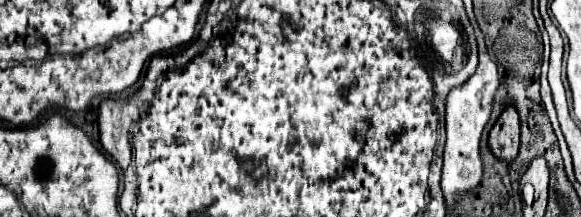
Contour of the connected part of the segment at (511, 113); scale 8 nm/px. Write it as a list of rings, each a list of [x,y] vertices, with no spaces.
[[[508,105],[494,123],[488,137],[492,153],[502,161],[512,161],[520,145],[520,119],[514,105]]]

